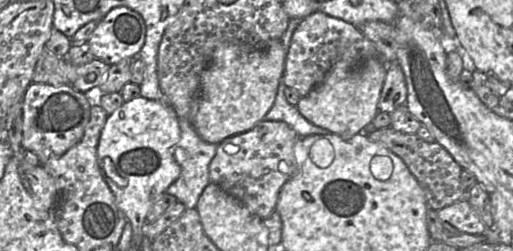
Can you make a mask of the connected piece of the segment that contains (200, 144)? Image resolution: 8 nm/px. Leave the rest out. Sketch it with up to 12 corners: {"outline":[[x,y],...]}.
{"outline":[[178,117],[179,177],[167,188],[195,208],[218,144]]}

